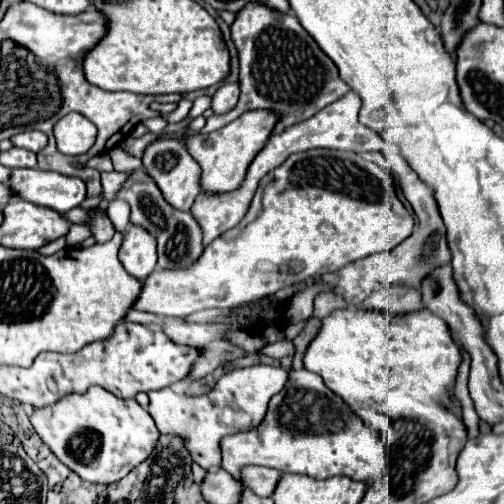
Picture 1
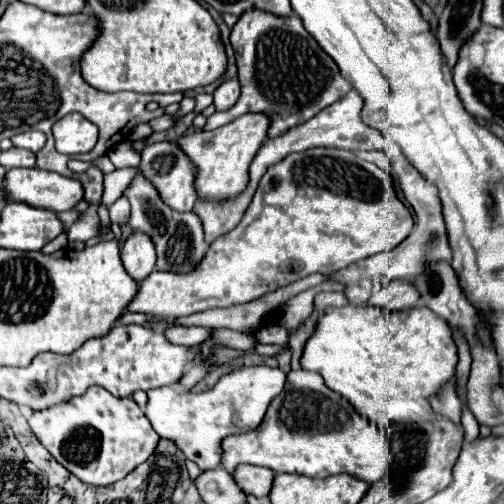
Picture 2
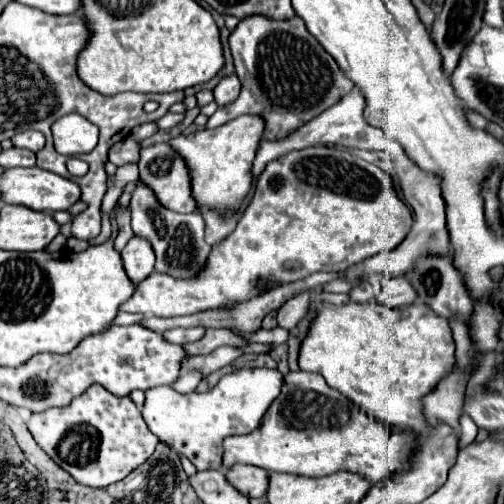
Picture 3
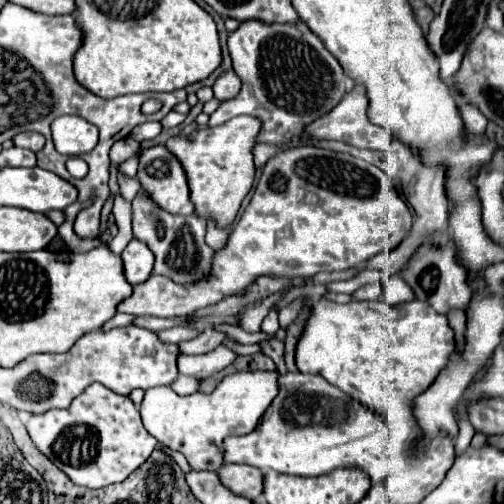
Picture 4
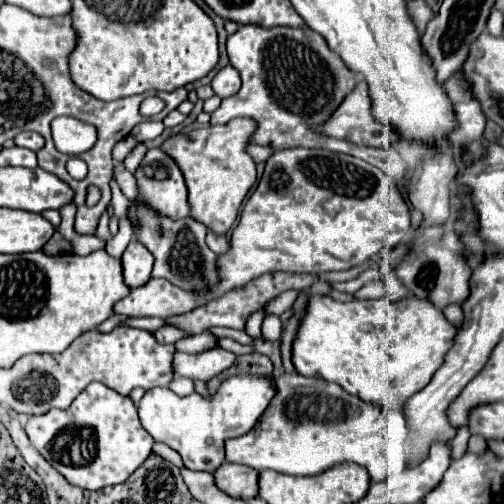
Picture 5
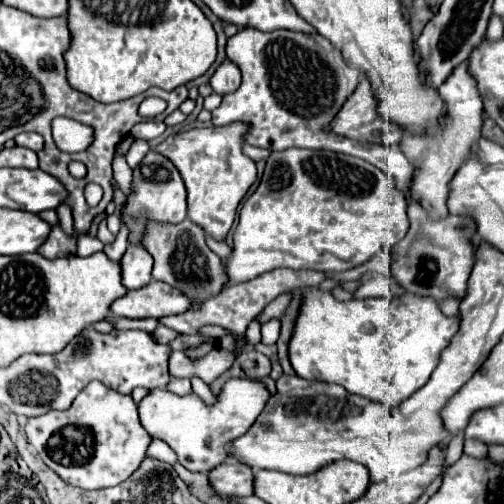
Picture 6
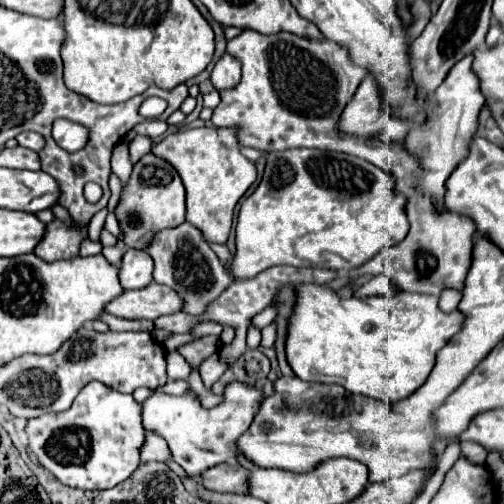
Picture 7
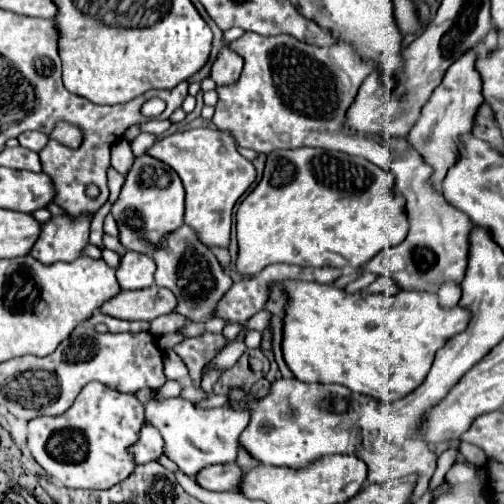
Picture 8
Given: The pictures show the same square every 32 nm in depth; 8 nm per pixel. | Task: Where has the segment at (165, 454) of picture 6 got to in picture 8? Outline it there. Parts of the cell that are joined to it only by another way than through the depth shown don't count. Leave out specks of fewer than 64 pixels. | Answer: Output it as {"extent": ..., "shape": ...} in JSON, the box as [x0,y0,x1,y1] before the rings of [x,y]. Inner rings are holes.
{"extent":[132,422,162,464],"shape":[[[148,422],[142,424],[140,430],[140,440],[136,440],[136,444],[132,444],[132,456],[136,460],[136,464],[144,464],[150,462],[158,456],[162,456],[162,438],[156,432],[156,428],[152,428]]]}

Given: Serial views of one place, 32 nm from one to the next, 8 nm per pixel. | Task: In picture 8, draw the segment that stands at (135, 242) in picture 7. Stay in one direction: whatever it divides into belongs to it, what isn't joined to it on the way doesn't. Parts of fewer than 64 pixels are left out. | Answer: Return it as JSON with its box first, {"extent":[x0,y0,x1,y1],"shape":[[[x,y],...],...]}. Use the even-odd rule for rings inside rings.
{"extent":[110,156,184,256],"shape":[[[138,156],[126,176],[118,200],[112,204],[110,214],[118,224],[118,238],[124,246],[128,250],[152,256],[154,250],[162,248],[166,236],[182,226],[184,188],[178,174],[152,156]]]}

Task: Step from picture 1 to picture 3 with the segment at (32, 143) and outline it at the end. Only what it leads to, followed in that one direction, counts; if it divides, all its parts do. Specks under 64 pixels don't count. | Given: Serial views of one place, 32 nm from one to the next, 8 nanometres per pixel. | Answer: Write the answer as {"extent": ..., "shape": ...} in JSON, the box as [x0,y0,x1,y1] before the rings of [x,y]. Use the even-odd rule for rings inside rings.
{"extent":[12,132,44,152],"shape":[[[22,132],[22,134],[16,134],[12,138],[12,144],[18,146],[18,148],[28,148],[32,152],[38,152],[44,148],[44,134],[42,132]]]}

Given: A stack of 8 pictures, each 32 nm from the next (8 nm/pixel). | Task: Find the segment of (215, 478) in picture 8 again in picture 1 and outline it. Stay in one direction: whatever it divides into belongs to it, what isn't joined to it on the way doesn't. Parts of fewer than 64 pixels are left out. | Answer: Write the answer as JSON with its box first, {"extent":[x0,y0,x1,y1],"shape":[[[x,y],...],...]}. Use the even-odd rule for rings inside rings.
{"extent":[240,466,280,496],"shape":[[[248,466],[240,470],[240,484],[256,496],[272,496],[276,488],[276,480],[280,478],[280,472],[272,468],[262,468],[262,466]]]}

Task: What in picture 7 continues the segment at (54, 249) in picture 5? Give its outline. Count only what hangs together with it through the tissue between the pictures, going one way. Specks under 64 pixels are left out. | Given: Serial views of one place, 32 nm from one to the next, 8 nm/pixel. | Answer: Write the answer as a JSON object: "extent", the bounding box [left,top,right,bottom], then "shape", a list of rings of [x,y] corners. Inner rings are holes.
{"extent":[34,218,88,262],"shape":[[[56,218],[50,224],[46,224],[44,240],[34,248],[34,254],[42,258],[44,262],[56,262],[56,260],[72,260],[80,256],[80,246],[88,238],[88,226],[86,224],[66,224],[64,220]]]}

